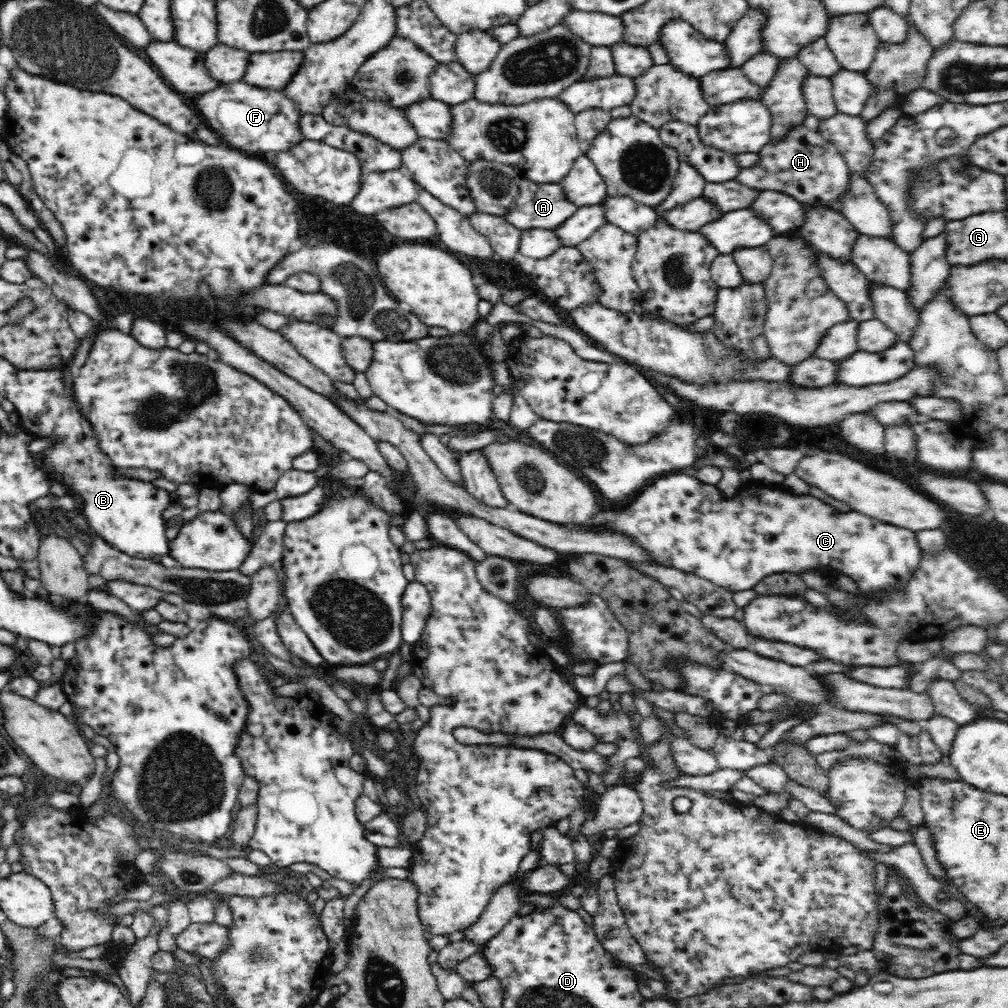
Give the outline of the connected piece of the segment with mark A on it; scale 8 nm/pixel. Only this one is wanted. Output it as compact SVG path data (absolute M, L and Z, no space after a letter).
M520 181L519 196L504 216L508 223L521 231L529 229L552 230L578 211L564 195L559 184L539 184Z

